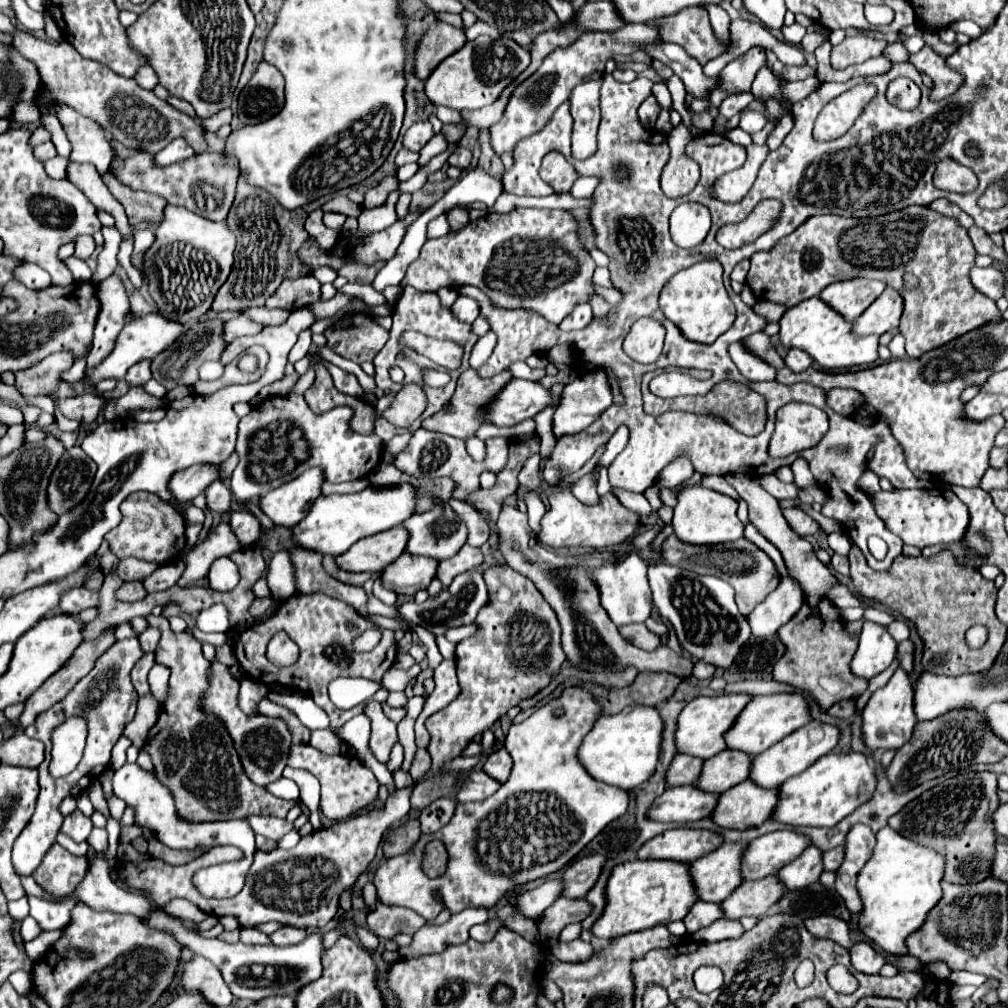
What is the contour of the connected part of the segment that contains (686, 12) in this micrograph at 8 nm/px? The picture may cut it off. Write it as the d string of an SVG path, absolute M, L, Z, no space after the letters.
M691 7L675 13L675 17L661 17L659 21L647 21L647 25L659 25L663 41L681 45L701 65L723 53L723 43L711 33L709 15L703 7Z

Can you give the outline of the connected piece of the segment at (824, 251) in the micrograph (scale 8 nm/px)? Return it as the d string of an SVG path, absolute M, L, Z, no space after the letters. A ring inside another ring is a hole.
M911 205L895 213L865 219L845 219L837 215L809 217L791 235L783 237L783 241L779 241L771 251L761 251L751 257L747 285L753 289L757 299L793 307L809 297L819 295L835 281L853 277L879 279L887 287L899 289L905 299L899 331L907 339L907 355L917 359L971 329L1001 321L995 301L971 285L969 271L973 267L975 249L967 229L963 229L955 217L941 217L941 213L935 213L929 207ZM847 229L879 231L867 231L873 235L863 235L867 241L859 243L853 255L849 255L849 249L839 245ZM907 273L913 273L917 279L913 287L909 287L905 281Z

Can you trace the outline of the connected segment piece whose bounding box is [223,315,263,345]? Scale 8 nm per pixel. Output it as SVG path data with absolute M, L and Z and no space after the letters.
M239 315L239 317L223 323L223 325L225 325L223 341L225 341L227 345L229 345L233 339L237 339L237 337L257 335L257 333L263 329L263 325L259 325L259 323L255 323L255 321L249 321L245 315Z

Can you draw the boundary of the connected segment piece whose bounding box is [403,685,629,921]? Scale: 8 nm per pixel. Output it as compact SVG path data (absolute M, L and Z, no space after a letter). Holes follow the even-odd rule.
M573 685L573 687L563 689L559 697L537 707L535 713L527 717L523 723L511 725L505 737L505 747L513 757L513 771L511 771L509 781L505 781L501 789L485 801L459 803L447 827L443 827L441 831L433 835L421 835L415 847L403 857L403 867L407 867L409 873L415 871L413 873L415 877L409 875L405 879L415 879L413 885L417 885L417 905L403 905L403 907L417 911L427 921L435 921L435 917L441 913L441 907L431 897L435 889L439 889L445 905L449 907L453 915L461 913L467 907L493 907L499 899L507 897L507 893L513 891L515 885L523 885L527 881L545 877L565 867L597 833L601 833L611 821L619 819L629 807L629 791L607 785L603 781L595 781L587 773L587 769L583 769L583 763L577 757L583 737L593 729L599 717L601 717L601 705L591 695L591 691L585 687ZM555 707L563 707L565 715L559 719L553 717ZM495 825L511 825L511 827L495 833ZM433 839L441 839L449 851L449 869L443 877L437 877L437 879L429 879L421 869L425 845Z

